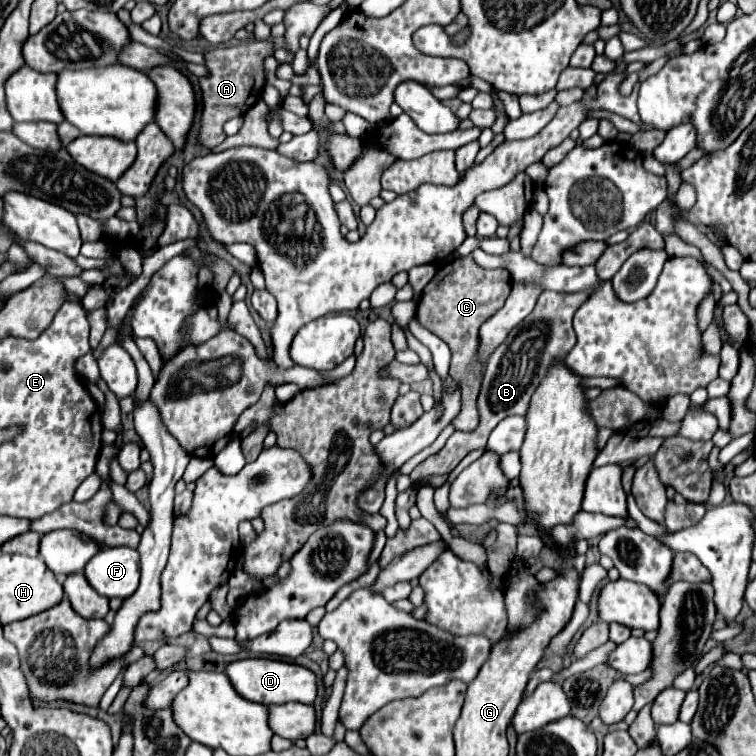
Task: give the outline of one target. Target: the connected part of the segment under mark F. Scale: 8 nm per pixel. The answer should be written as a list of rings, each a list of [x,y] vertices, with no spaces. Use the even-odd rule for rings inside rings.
[[[126,545],[106,547],[84,567],[88,583],[104,597],[126,599],[138,589],[140,555]]]

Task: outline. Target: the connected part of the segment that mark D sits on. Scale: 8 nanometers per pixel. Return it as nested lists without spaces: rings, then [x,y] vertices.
[[[246,657],[228,663],[226,675],[238,695],[262,705],[282,705],[290,701],[312,705],[316,699],[316,675],[294,663],[266,659],[266,657]]]

